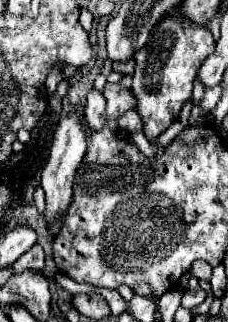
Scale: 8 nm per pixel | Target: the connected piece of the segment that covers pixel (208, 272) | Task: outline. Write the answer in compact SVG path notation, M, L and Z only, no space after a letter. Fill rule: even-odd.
M194 261L192 267L190 267L190 273L192 273L196 279L206 279L206 281L210 281L210 277L212 277L212 267L210 267L206 261Z

